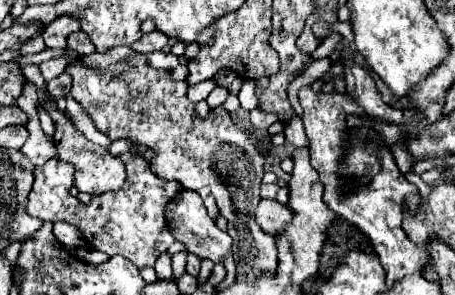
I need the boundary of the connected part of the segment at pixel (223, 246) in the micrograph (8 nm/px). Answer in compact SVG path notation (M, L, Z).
M179 192L169 206L165 208L165 218L169 222L169 230L175 236L177 242L185 244L187 252L199 256L199 258L209 258L213 262L221 262L221 258L225 254L231 252L231 238L227 232L219 230L215 226L215 222L209 218L205 206L203 206L203 198L197 192Z

